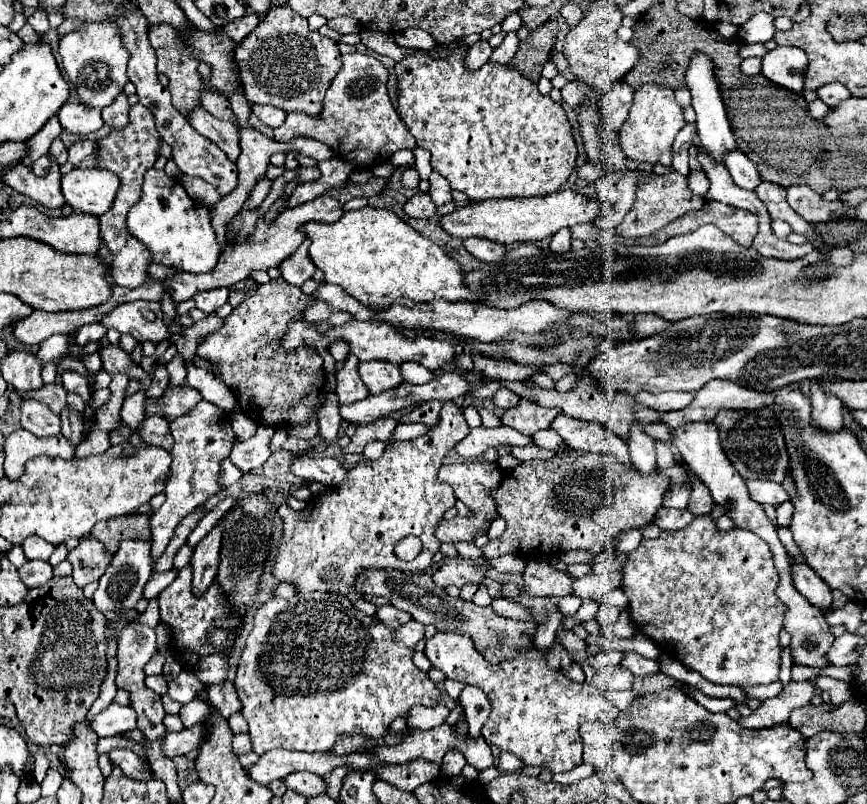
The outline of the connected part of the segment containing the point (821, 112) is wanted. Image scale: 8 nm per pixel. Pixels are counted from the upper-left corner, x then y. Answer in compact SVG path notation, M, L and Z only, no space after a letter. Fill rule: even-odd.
M816 99L814 103L808 103L808 111L810 111L810 115L812 117L816 117L816 119L826 119L830 113L832 113L832 107L828 107L826 103L822 103L820 99Z

